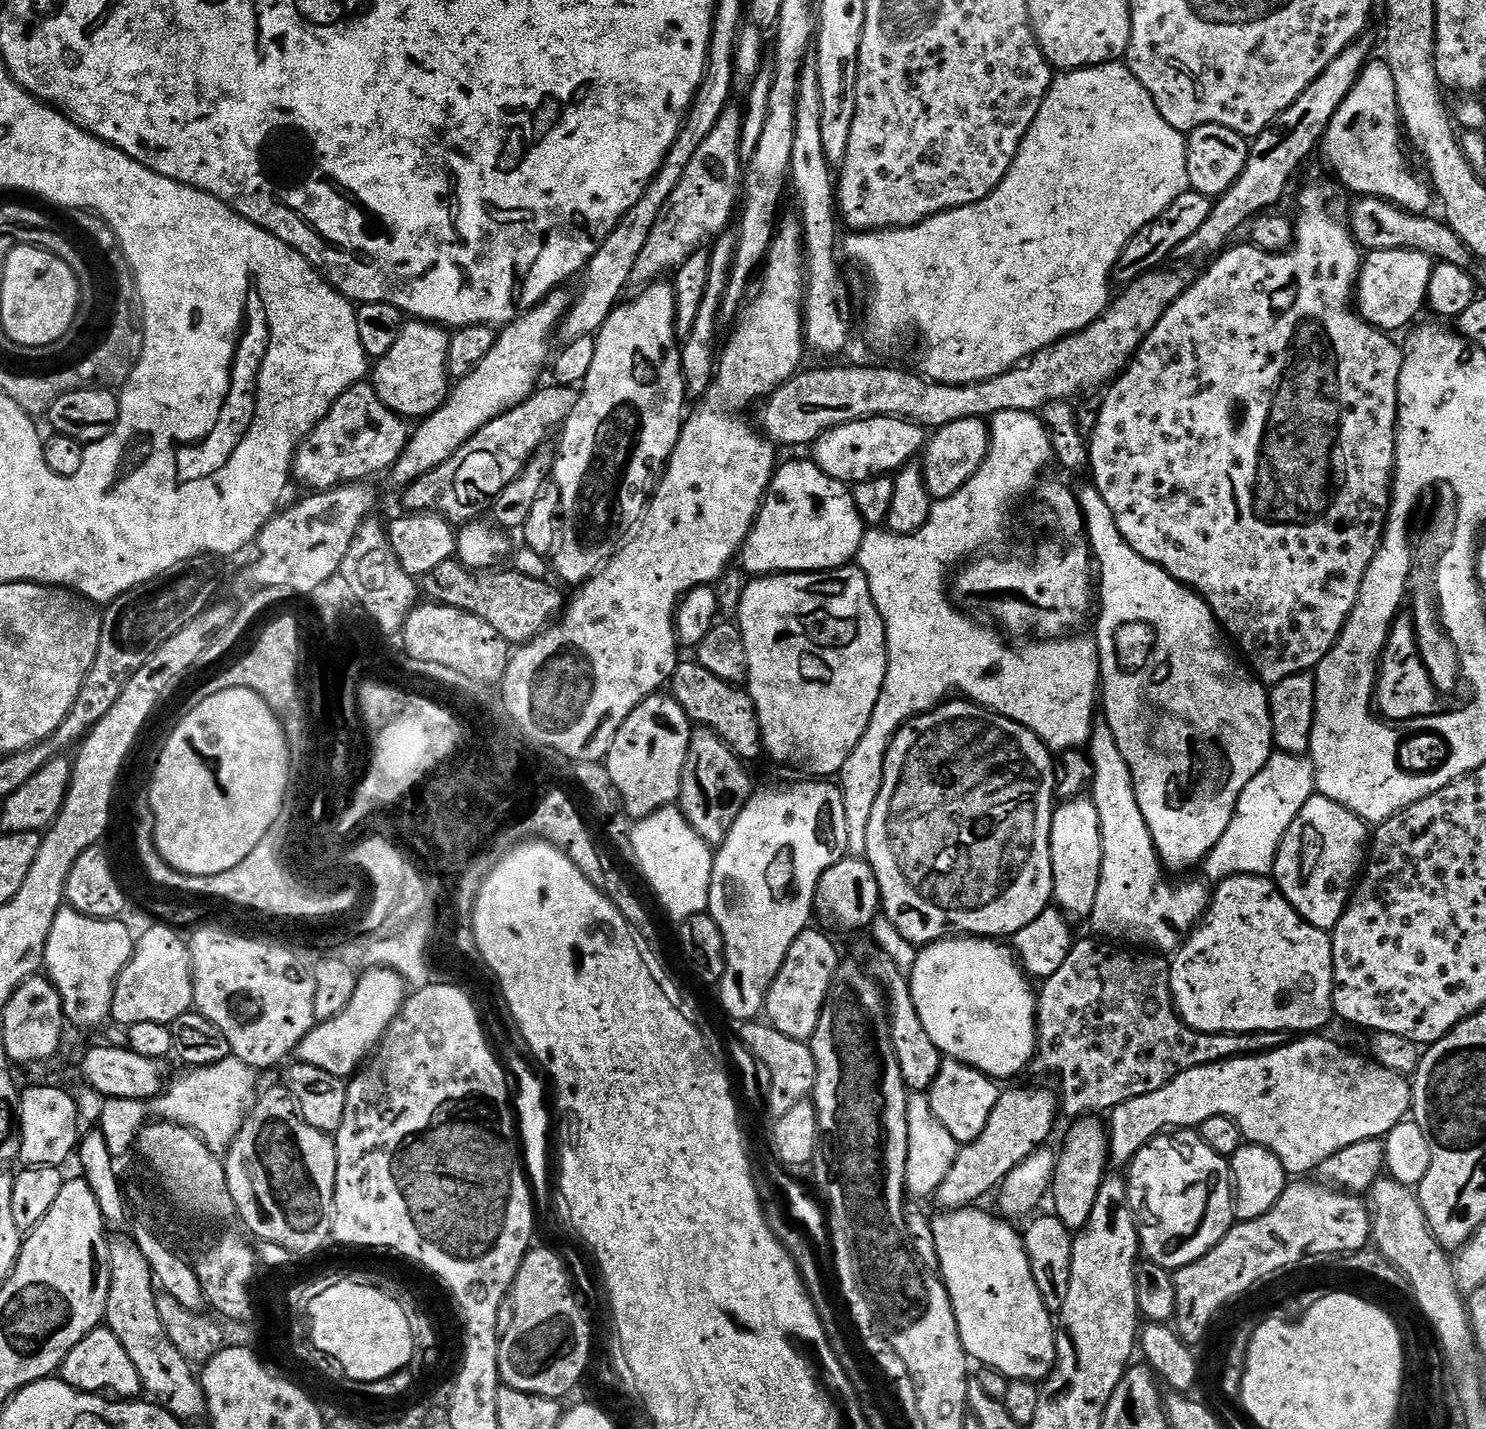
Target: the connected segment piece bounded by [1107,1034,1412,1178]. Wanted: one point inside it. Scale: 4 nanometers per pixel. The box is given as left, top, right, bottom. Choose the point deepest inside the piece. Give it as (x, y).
(1308, 1099)

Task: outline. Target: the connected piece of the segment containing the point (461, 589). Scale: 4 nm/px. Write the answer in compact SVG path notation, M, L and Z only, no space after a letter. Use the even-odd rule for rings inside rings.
M453 558L441 562L439 566L434 566L434 570L430 570L422 577L422 592L423 595L424 592L428 595L425 597L433 604L445 604L451 608L466 610L470 614L482 618L482 622L490 622L490 626L494 626L494 630L498 630L498 634L502 634L502 638L506 638L509 645L523 646L529 640L539 636L563 613L566 607L566 596L563 596L554 585L548 584L547 579L526 578L526 574L518 574L515 570L500 571L504 570L468 568L465 564L461 564L459 559Z

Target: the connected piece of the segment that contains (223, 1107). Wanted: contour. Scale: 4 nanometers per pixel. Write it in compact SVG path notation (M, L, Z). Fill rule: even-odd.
M231 1055L222 1062L212 1064L208 1068L197 1068L187 1074L189 1076L182 1077L173 1088L171 1085L167 1089L163 1097L163 1119L192 1129L209 1151L215 1154L227 1153L257 1095L257 1069L246 1066L246 1062Z

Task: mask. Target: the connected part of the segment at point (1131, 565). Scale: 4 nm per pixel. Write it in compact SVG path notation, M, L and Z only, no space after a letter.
M1085 482L1081 488L1075 489L1076 501L1084 515L1086 543L1094 557L1098 569L1098 608L1100 617L1096 620L1094 639L1100 651L1100 683L1102 685L1102 716L1107 720L1110 730L1114 730L1114 738L1118 742L1118 750L1122 750L1122 758L1126 758L1126 766L1130 766L1130 774L1134 782L1134 794L1138 798L1138 806L1142 810L1142 818L1146 818L1146 826L1152 835L1156 852L1160 855L1160 863L1165 869L1192 868L1203 865L1204 859L1218 846L1222 834L1226 834L1226 826L1230 826L1230 818L1236 809L1242 790L1246 790L1246 782L1266 766L1271 758L1274 745L1272 742L1272 719L1268 705L1269 689L1256 679L1255 675L1237 657L1226 639L1216 616L1210 606L1198 593L1193 592L1184 584L1178 583L1162 566L1142 558L1122 538L1122 530L1118 530L1118 522L1114 522L1114 513L1106 506L1106 498L1098 494L1095 484Z

